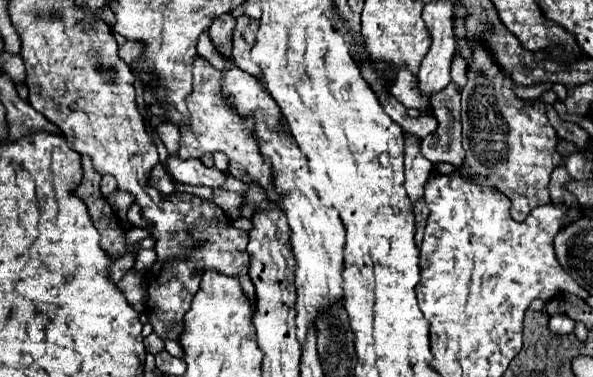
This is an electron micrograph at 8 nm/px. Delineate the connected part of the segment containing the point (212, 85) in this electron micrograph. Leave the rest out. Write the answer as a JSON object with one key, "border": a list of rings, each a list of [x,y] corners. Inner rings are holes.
{"border":[[[198,57],[194,61],[194,87],[192,93],[186,97],[186,105],[190,111],[190,125],[182,127],[180,135],[180,159],[190,159],[190,157],[202,157],[204,153],[224,153],[228,157],[228,171],[244,181],[244,183],[258,183],[264,191],[268,201],[278,203],[280,195],[274,187],[274,175],[272,175],[272,165],[262,159],[260,147],[256,139],[252,139],[252,131],[232,115],[230,107],[224,107],[224,99],[220,95],[220,71],[216,71],[204,57]]]}

